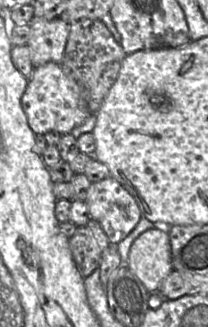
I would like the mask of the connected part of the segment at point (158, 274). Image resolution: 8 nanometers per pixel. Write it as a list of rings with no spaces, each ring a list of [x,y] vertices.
[[[155,227],[140,234],[130,247],[127,267],[149,293],[158,292],[162,281],[174,270],[168,228]]]

